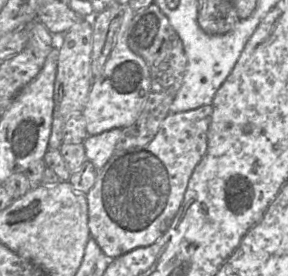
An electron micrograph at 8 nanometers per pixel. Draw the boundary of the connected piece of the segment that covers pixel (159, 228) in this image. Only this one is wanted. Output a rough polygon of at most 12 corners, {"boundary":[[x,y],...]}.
{"boundary":[[212,111],[168,113],[86,194],[110,260],[154,244],[206,154]]}

